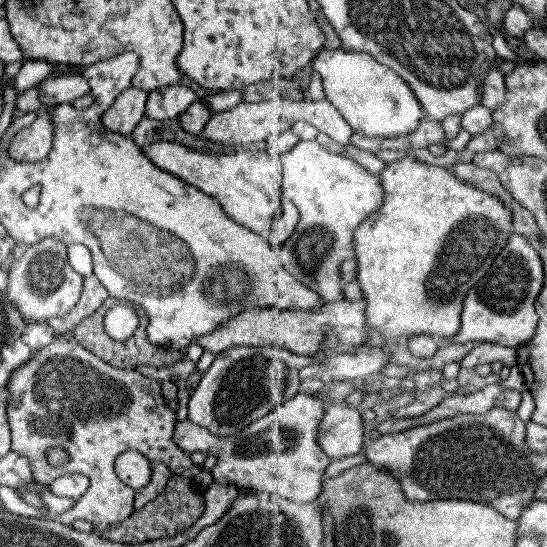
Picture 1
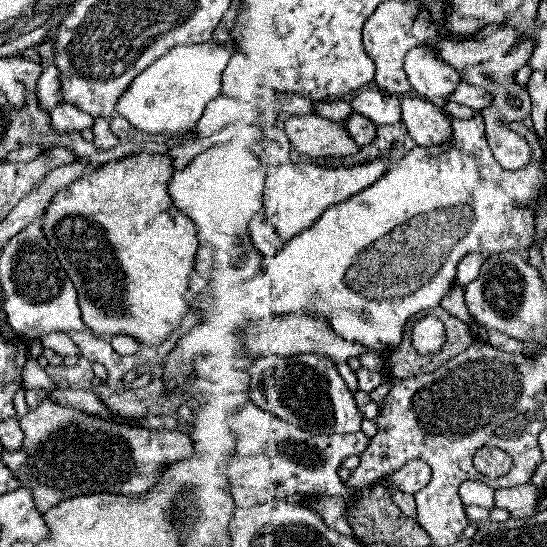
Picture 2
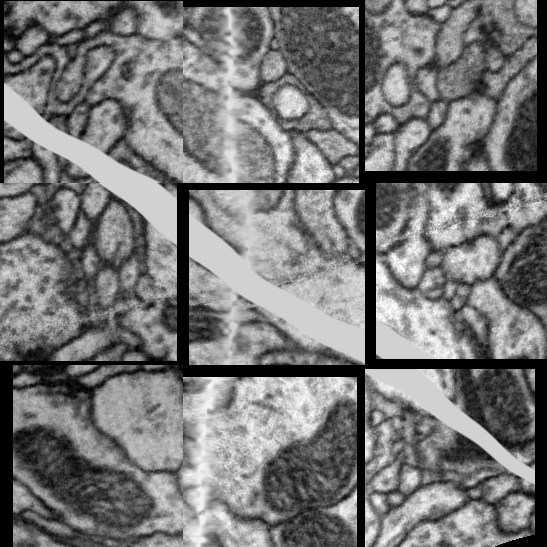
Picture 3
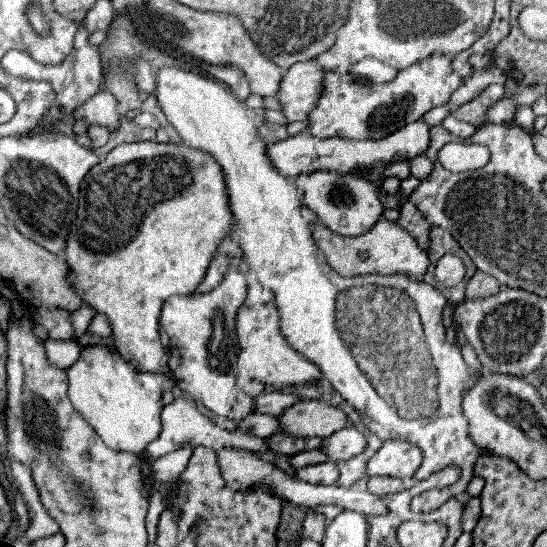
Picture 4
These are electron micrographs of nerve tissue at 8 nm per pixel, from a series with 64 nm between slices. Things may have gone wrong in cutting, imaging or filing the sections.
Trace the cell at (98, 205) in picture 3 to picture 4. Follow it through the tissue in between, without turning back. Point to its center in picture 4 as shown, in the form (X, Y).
(340, 444)

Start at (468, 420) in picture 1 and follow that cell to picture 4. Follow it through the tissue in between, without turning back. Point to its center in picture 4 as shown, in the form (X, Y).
(216, 37)

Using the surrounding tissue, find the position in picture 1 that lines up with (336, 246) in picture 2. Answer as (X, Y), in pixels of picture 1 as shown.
(210, 239)

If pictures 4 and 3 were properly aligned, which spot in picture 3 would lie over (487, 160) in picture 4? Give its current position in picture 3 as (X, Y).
(394, 56)

